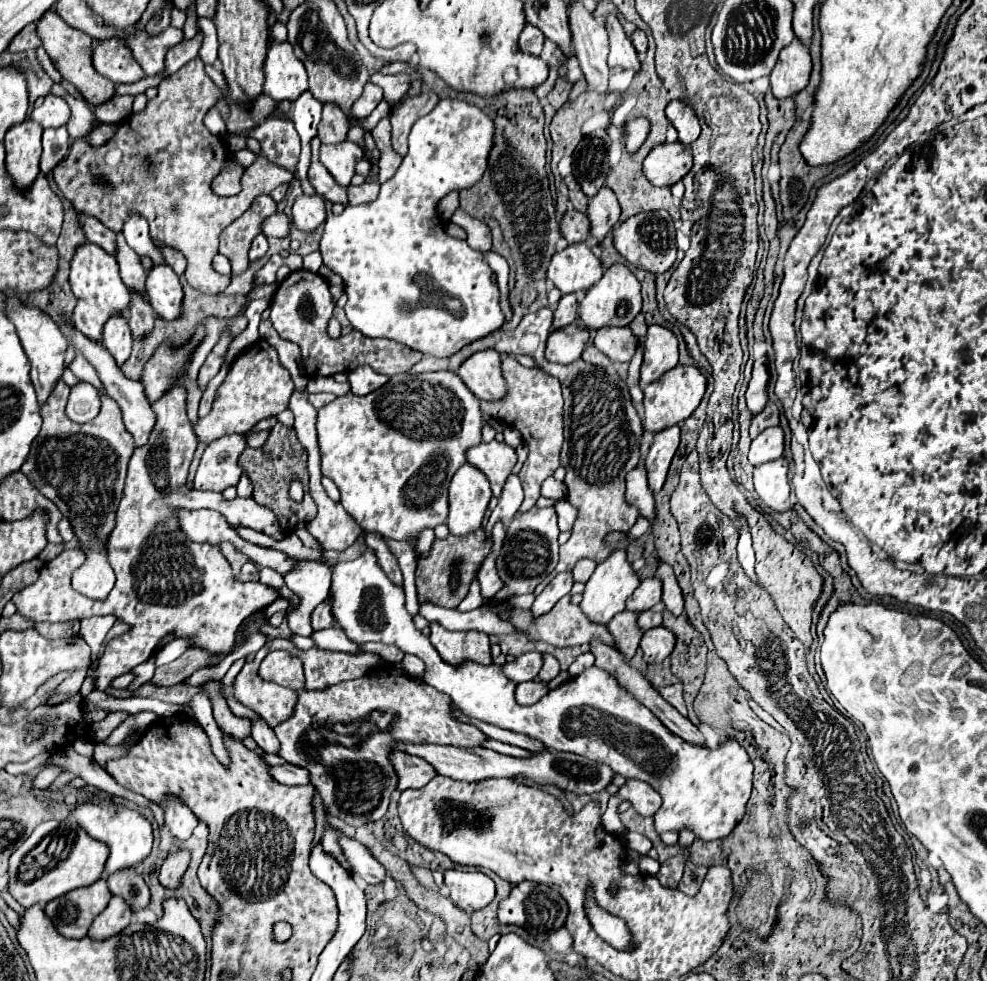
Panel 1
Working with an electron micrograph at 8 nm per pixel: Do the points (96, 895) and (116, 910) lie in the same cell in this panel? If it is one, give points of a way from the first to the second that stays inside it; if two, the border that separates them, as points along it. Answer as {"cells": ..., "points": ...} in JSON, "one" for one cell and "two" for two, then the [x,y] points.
{"cells":"two","points":[[88,936],[89,929],[91,928],[93,921],[107,908],[107,905],[109,904],[112,895]]}

